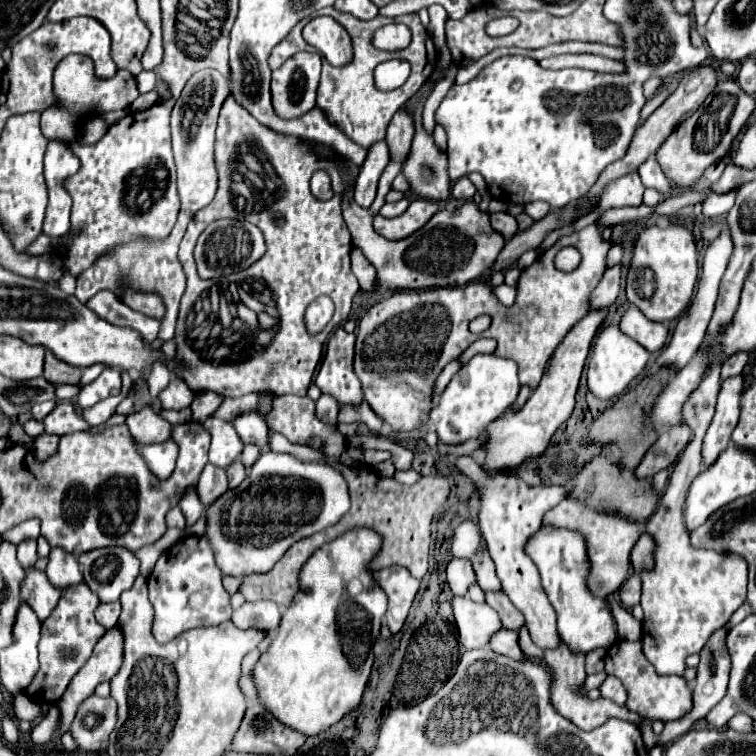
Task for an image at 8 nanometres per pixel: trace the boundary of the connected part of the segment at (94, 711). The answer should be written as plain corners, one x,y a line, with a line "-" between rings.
91,695
85,699
71,723
71,735
81,751
97,753
117,723
117,705
111,697

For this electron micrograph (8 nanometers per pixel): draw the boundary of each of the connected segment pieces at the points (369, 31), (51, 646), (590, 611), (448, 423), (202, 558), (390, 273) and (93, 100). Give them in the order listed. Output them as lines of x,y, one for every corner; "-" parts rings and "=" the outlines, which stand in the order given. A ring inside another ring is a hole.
326,7
318,12
318,15
327,15
334,18
339,22
347,31
351,31
351,39
353,39
353,63
347,63
347,67
333,67
329,65
329,61
325,61
322,57
322,71
319,81
319,87
317,87
317,107
327,115
327,119
331,123
335,123
349,139
353,139
357,145
361,147
369,147
381,139
385,139
385,131
387,131
387,125
391,121
391,117
395,115
395,111
405,103
409,101
421,87
423,83
427,81
435,69
435,65
429,65
429,57
427,53
435,53
433,49
433,43
431,43
431,37
427,35
425,27
421,25
419,21
419,15
417,13
411,13
411,15
401,15
397,19
390,19
381,15
377,15
375,19
371,21
359,21
351,15
341,13
333,7
-
389,23
405,23
411,33
413,33
413,41
407,49
403,51
395,51
395,53
385,53
385,51
377,51
373,49
371,45
371,37
373,37
373,31
379,29
-
387,59
405,59
409,61
411,65
411,75
409,79
399,87
399,89
393,89
393,91
381,91
375,87
375,81
373,81
373,69
381,63
381,61
387,61
=
73,585
61,591
59,605
51,613
51,617
41,627
41,669
29,689
25,691
37,703
57,703
65,693
73,675
85,665
95,643
105,635
105,629
95,621
95,607
99,605
99,597
85,585
=
541,527
535,537
527,543
527,553
531,555
533,563
541,573
543,589
557,611
557,627
561,639
567,647
579,655
589,653
593,649
609,649
617,641
615,619
603,599
597,599
587,589
587,573
589,573
589,559
585,539
577,531
557,529
557,527
=
475,355
461,367
461,371
451,379
447,389
439,395
431,421
437,427
439,441
449,445
459,445
467,439
477,439
481,431
495,421
509,405
515,403
519,395
519,379
517,379
517,363
511,359
503,359
497,355
=
187,535
179,539
169,551
165,551
157,569
147,577
149,601
157,611
157,633
159,643
173,641
187,629
217,625
231,619
231,597
223,587
223,573
215,563
213,549
205,535
=
353,181
343,191
343,217
351,231
353,245
359,247
371,265
377,269
375,291
405,291
405,289
433,289
433,287
453,287
467,285
469,281
479,279
489,271
495,257
505,245
505,237
493,231
489,223
489,215
479,211
475,203
465,203
453,211
441,209
437,211
427,225
413,233
403,241
387,241
379,233
373,231
371,219
375,215
375,207
363,209
353,201
-
467,241
471,243
471,253
467,253
=
67,55
55,69
53,85
55,85
55,97
61,103
57,103
55,107
49,107
41,115
41,131
51,141
67,141
67,143
73,141
77,137
77,123
81,113
99,111
99,109
101,111
125,109
139,97
135,77
129,71
119,69
117,75
111,79
97,79
93,61
85,55

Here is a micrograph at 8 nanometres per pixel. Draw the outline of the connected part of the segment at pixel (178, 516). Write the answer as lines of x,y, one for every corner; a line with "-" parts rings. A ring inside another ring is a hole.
173,507
167,513
167,527
177,527
177,529
185,529
185,517
181,513
179,507

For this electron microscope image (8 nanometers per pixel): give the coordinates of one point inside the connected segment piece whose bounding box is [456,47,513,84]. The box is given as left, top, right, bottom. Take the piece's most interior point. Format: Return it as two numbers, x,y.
465,74

